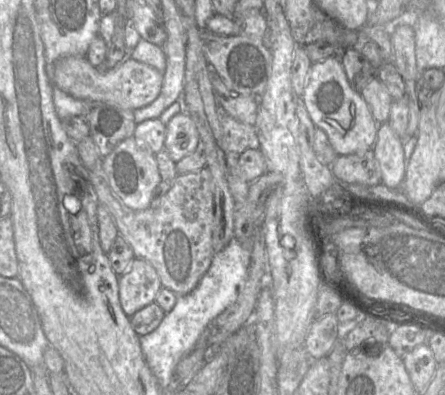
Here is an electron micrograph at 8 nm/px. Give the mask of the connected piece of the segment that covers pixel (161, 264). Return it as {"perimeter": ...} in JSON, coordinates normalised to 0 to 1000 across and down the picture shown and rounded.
{"perimeter":[[[461,420],[440,435],[400,441],[380,484],[360,504],[357,519],[324,532],[285,524],[249,481],[229,435],[200,433],[200,446],[218,511],[252,544],[267,595],[297,628],[303,653],[330,661],[346,676],[366,729],[389,737],[400,752],[425,744],[467,684],[483,643],[476,625],[481,504],[470,425]]]}

